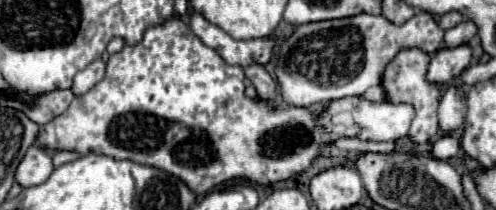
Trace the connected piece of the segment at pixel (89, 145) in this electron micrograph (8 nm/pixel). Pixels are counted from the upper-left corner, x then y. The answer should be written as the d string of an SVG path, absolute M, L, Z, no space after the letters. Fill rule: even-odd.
M178 16L168 20L166 24L162 26L154 26L150 28L142 42L136 44L136 46L124 46L118 54L112 54L110 60L108 60L108 66L106 66L106 76L102 82L98 82L92 90L88 90L86 94L82 96L76 96L72 100L72 104L68 106L68 110L60 116L56 116L52 122L40 126L40 134L36 138L36 144L42 148L42 150L76 150L80 156L86 156L88 152L94 152L94 154L102 154L102 156L110 156L114 160L132 160L136 164L146 164L146 166L154 166L154 168L160 168L160 170L166 170L170 172L172 176L180 178L194 194L206 194L210 192L214 186L226 182L226 180L232 180L232 178L246 178L250 180L252 184L262 184L262 186L268 186L268 184L274 184L278 180L286 180L290 178L292 174L300 174L304 172L320 154L320 146L326 144L326 142L334 142L342 136L358 136L362 140L398 140L398 138L404 138L408 134L408 128L412 124L412 118L414 118L414 108L408 106L408 104L390 104L390 102L368 102L368 100L362 100L358 96L352 96L352 98L342 98L342 100L332 100L328 110L322 112L322 114L314 114L310 108L296 108L296 106L282 106L278 102L270 104L270 102L262 102L262 100L256 100L256 98L246 98L244 96L244 70L240 66L230 66L226 64L220 54L208 46L204 46L196 34L192 34L190 26L184 24L184 20L180 20ZM272 106L278 108L278 112L272 112Z

